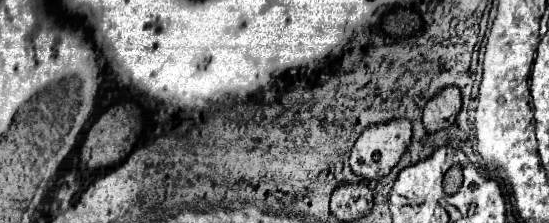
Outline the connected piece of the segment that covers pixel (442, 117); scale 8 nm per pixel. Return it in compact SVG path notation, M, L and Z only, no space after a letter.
M448 86L442 92L438 92L424 106L422 124L424 124L426 132L434 134L434 132L444 130L450 124L454 124L460 108L462 108L462 98L460 98L460 90L456 86Z

